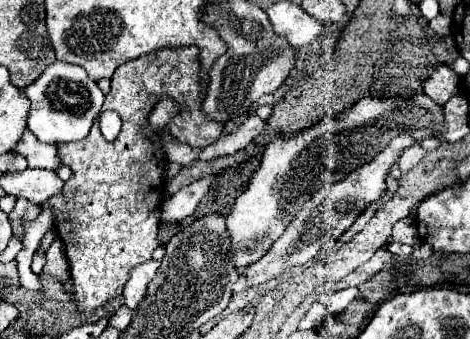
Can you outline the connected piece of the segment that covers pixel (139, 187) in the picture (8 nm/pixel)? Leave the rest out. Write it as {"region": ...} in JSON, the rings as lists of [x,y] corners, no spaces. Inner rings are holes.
{"region":[[[166,48],[158,50],[146,56],[138,56],[126,64],[120,64],[112,76],[112,88],[106,94],[102,110],[114,110],[122,118],[122,132],[114,142],[106,142],[100,134],[98,120],[92,126],[90,134],[74,144],[58,144],[58,156],[60,162],[66,164],[72,170],[72,176],[68,182],[64,182],[64,188],[58,196],[52,196],[50,200],[44,200],[40,208],[52,208],[54,214],[54,226],[58,230],[60,240],[64,242],[64,252],[70,264],[70,278],[74,286],[74,300],[76,308],[90,316],[110,300],[122,296],[122,288],[128,282],[128,274],[134,266],[152,260],[152,252],[160,246],[158,230],[160,230],[160,202],[164,196],[164,174],[166,174],[166,154],[162,146],[162,136],[168,134],[178,142],[184,142],[188,146],[210,146],[218,140],[218,136],[224,130],[222,122],[208,120],[208,116],[202,112],[204,102],[204,84],[202,84],[202,66],[198,60],[198,48]],[[172,98],[176,104],[180,104],[180,112],[172,116],[170,124],[166,128],[154,128],[150,126],[150,112],[154,110],[154,104],[158,100]]]}

